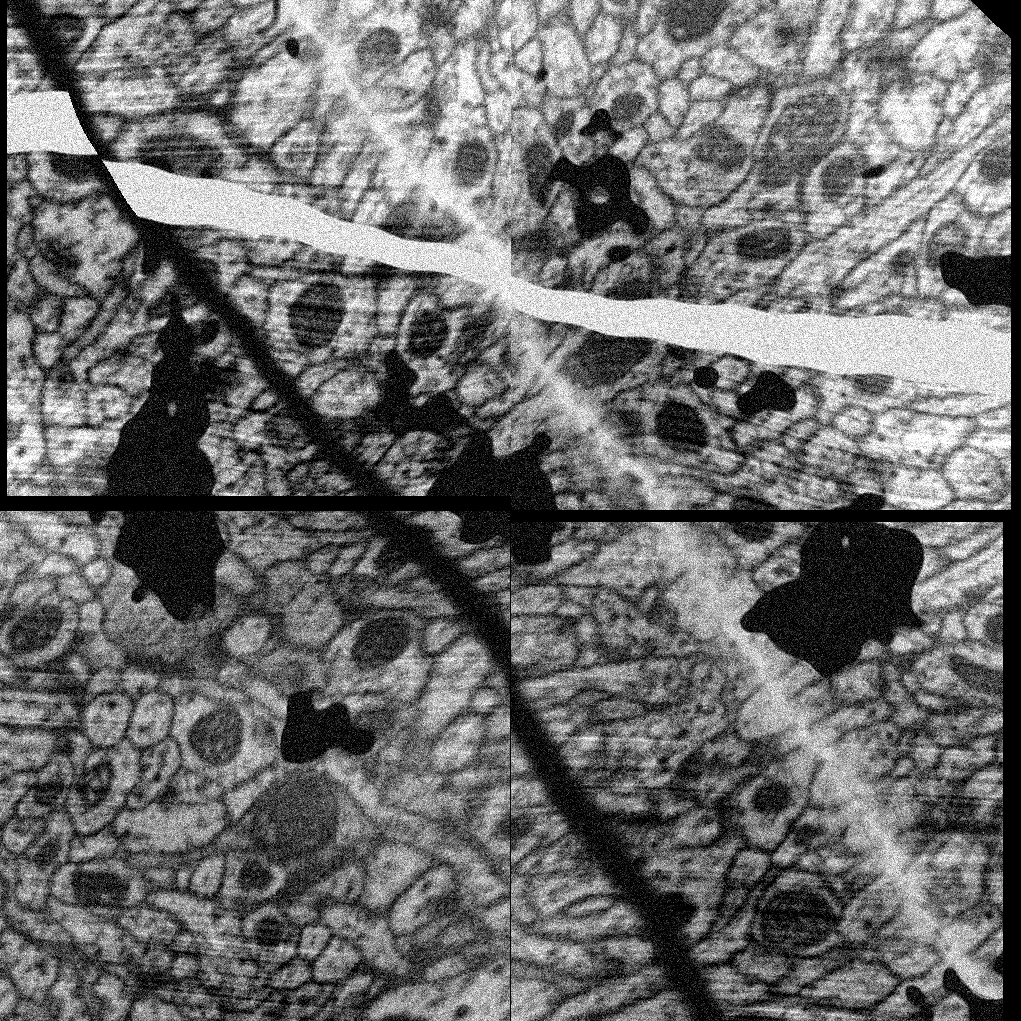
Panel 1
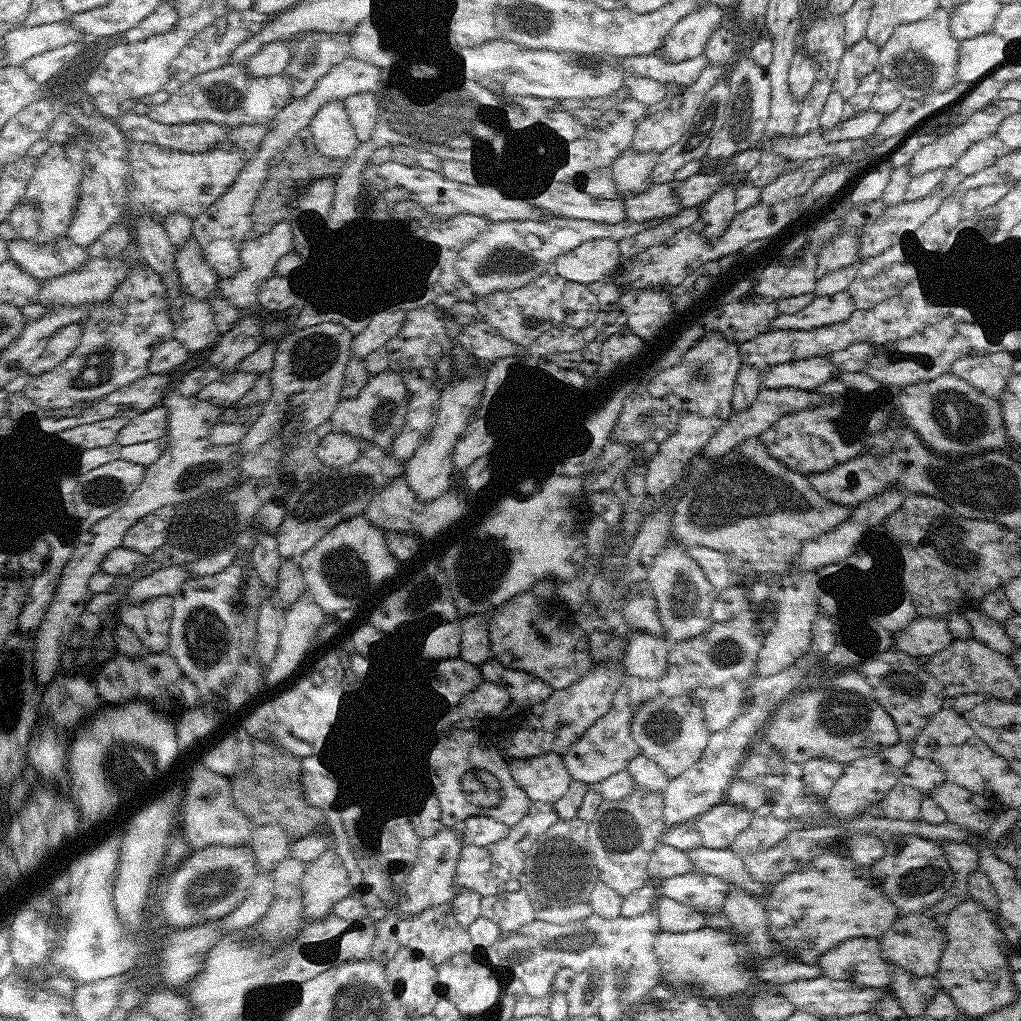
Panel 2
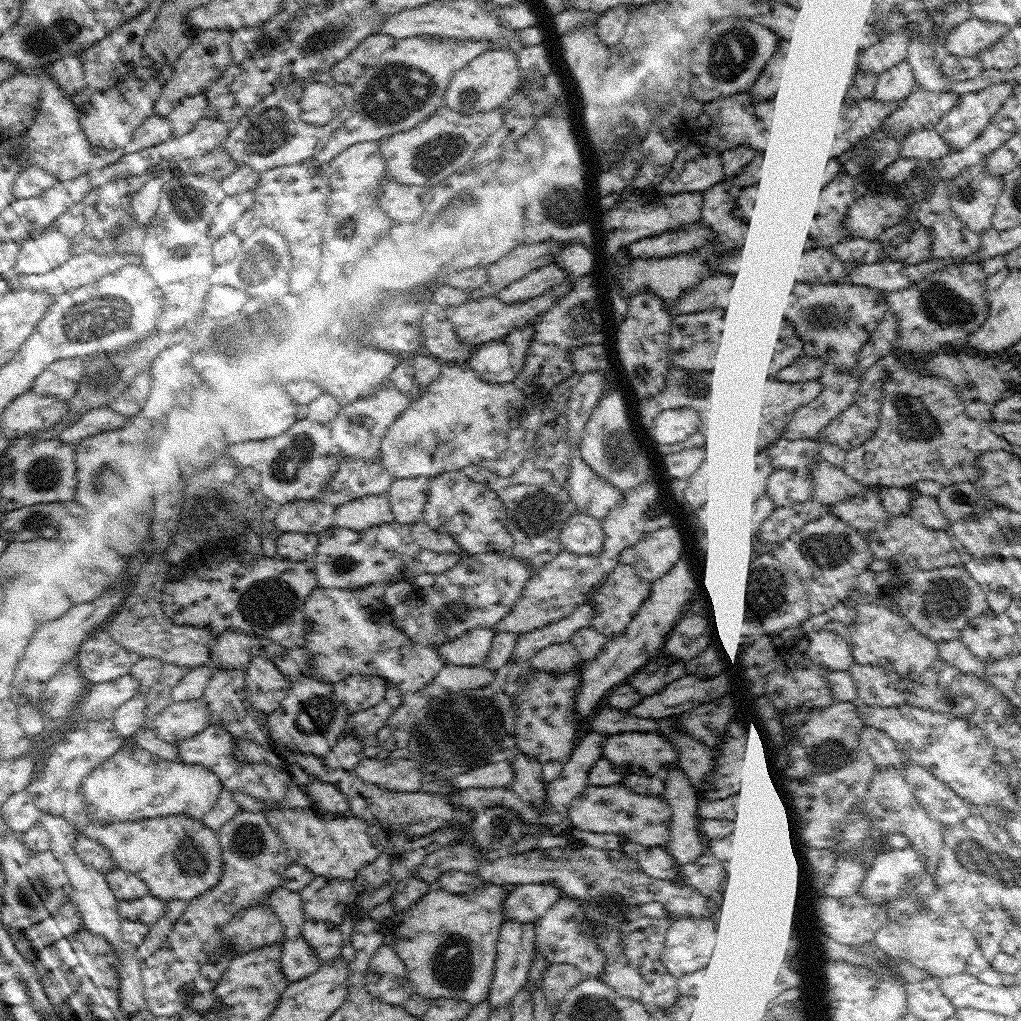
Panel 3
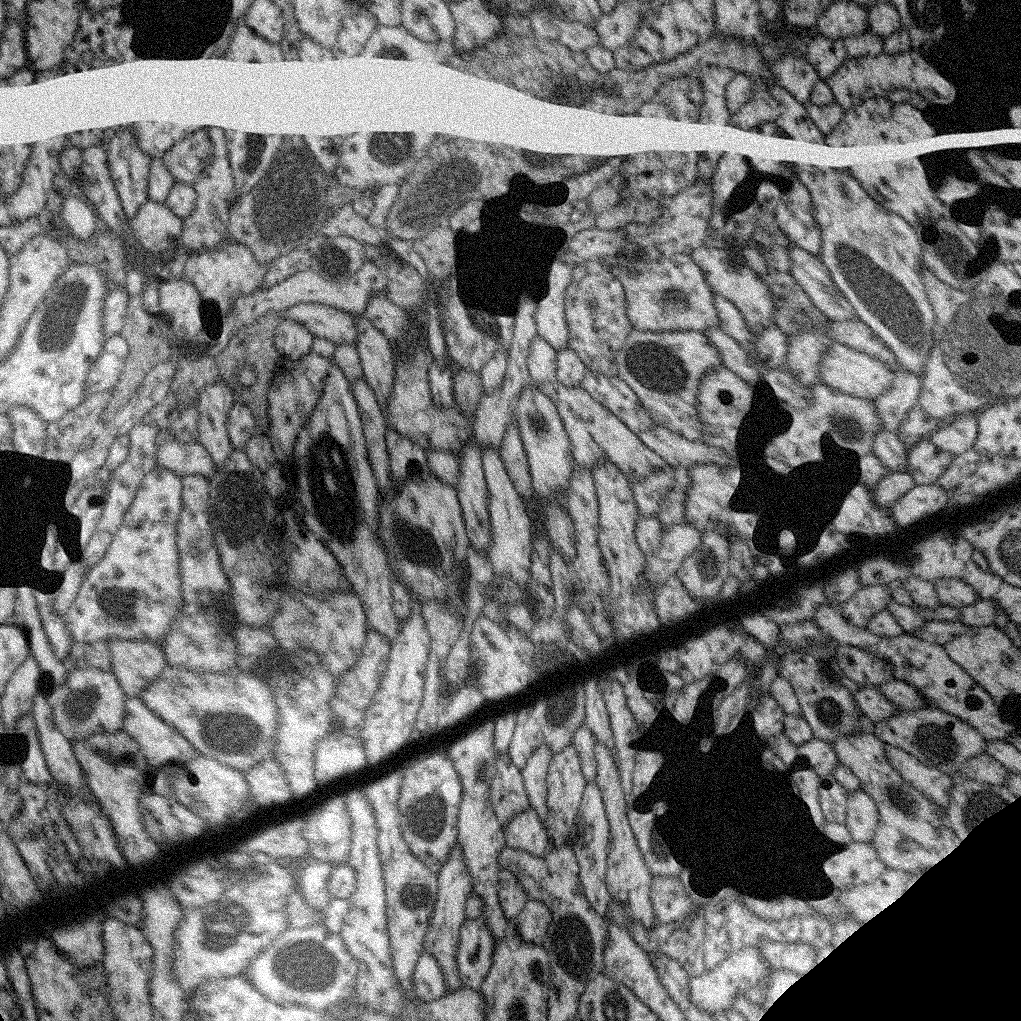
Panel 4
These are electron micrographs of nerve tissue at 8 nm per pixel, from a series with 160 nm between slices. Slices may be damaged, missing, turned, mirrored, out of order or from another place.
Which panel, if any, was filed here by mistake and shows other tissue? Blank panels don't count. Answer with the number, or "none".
none

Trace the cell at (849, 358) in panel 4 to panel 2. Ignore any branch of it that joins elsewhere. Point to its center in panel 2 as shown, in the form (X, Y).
(606, 903)

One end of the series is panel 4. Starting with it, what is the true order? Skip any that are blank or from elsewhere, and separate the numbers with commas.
4, 1, 2, 3

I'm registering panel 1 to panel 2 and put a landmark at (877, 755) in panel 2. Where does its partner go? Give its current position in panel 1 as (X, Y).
(518, 89)

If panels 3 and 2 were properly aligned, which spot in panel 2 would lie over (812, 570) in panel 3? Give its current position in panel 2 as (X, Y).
(909, 702)

